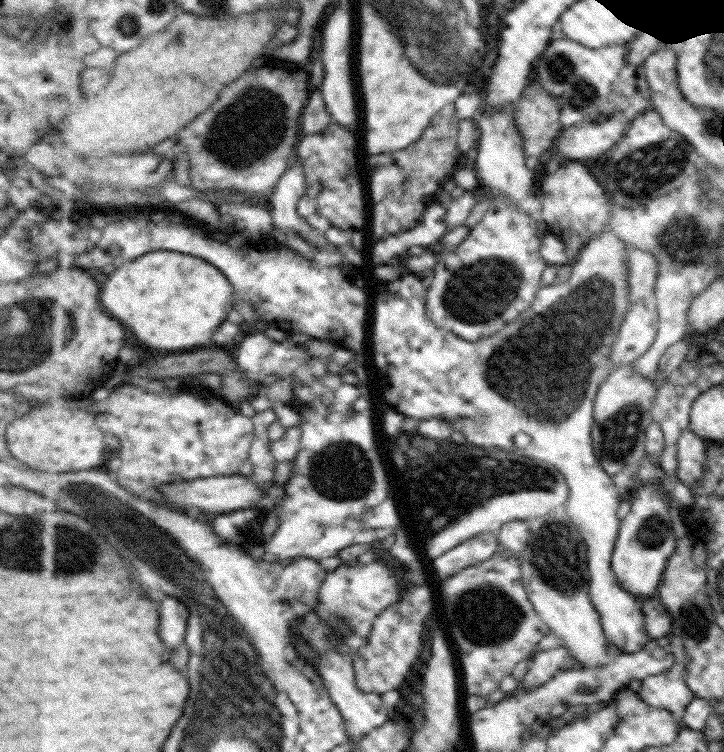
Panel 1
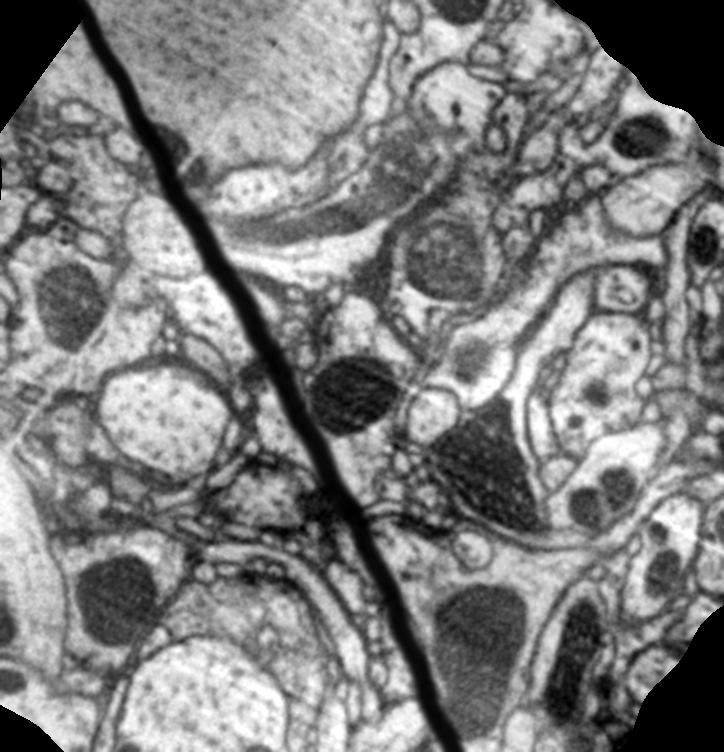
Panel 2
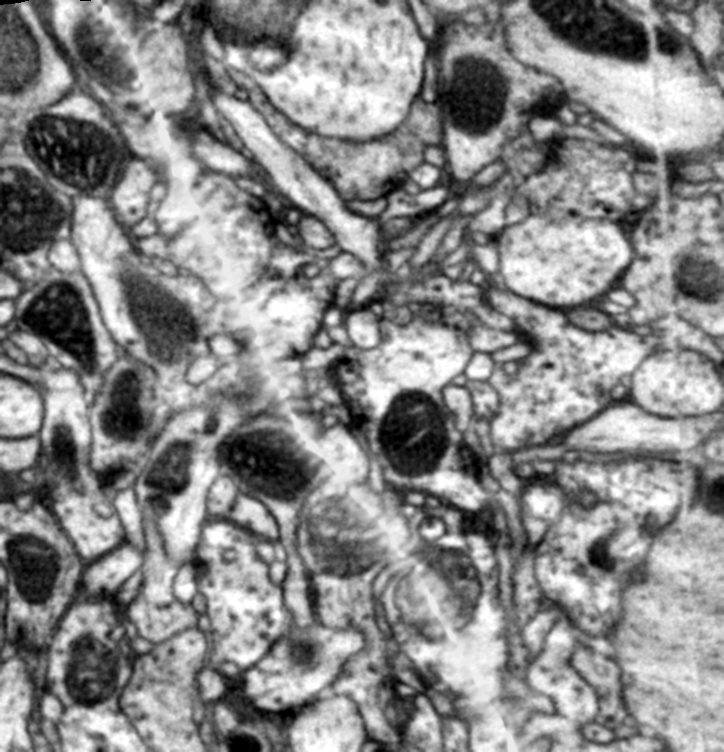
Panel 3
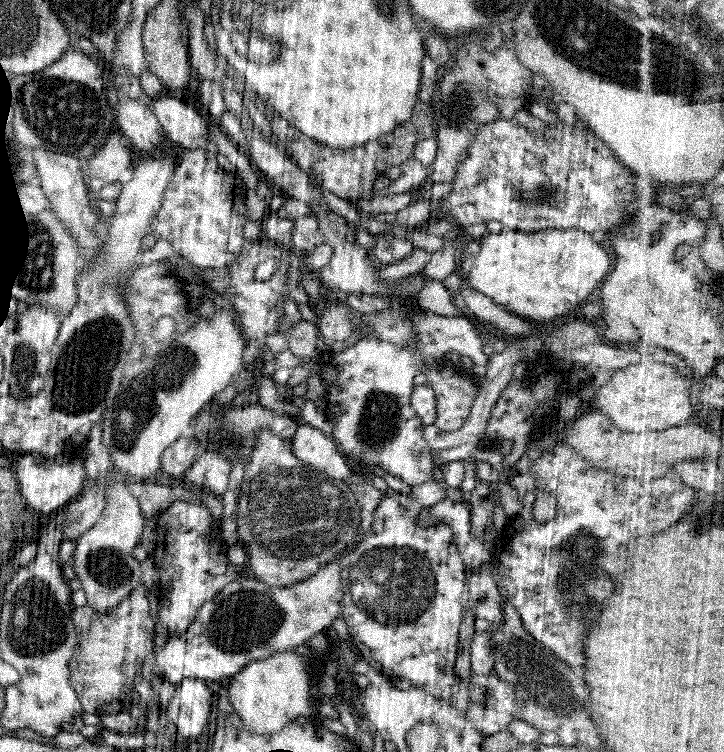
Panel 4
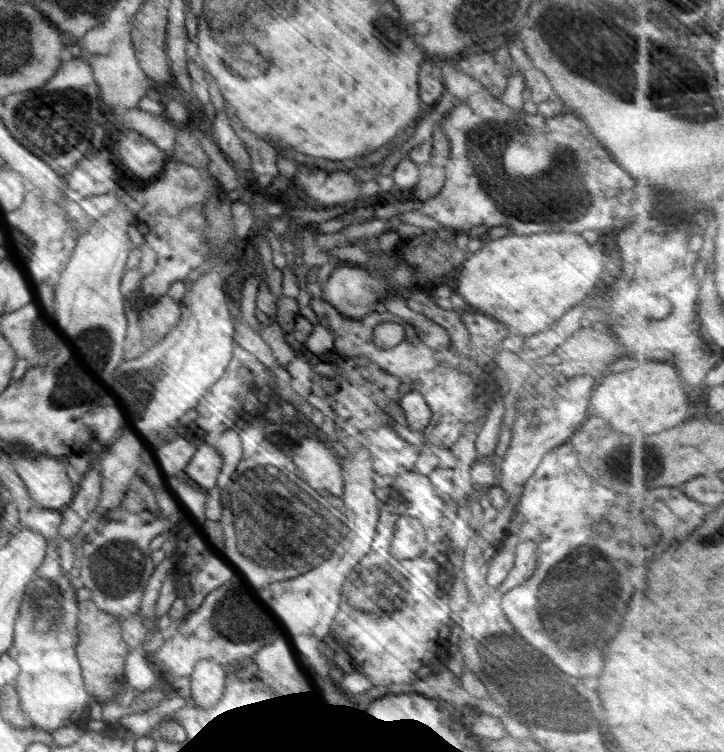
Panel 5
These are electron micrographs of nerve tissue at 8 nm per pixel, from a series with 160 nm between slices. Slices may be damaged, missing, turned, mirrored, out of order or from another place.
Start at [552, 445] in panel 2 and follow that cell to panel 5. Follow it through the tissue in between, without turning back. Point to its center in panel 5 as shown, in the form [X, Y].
[203, 470]

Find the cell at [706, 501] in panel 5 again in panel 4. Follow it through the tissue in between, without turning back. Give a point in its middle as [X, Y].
[704, 475]

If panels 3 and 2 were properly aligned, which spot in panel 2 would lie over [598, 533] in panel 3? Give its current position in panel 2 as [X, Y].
[276, 192]

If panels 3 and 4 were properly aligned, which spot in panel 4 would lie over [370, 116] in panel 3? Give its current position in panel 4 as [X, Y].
[359, 108]

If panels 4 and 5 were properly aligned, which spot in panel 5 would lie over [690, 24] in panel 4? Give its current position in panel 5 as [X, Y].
[687, 26]

